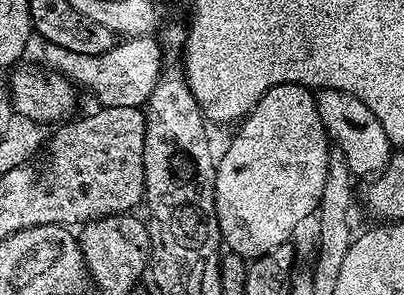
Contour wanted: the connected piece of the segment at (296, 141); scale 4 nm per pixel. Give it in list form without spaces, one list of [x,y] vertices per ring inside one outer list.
[[[278,85],[265,91],[236,129],[239,130],[235,138],[228,143],[223,157],[221,153],[215,170],[219,232],[230,252],[244,259],[256,259],[288,242],[299,225],[318,210],[321,191],[325,191],[332,146],[317,111],[315,93],[306,85]]]

